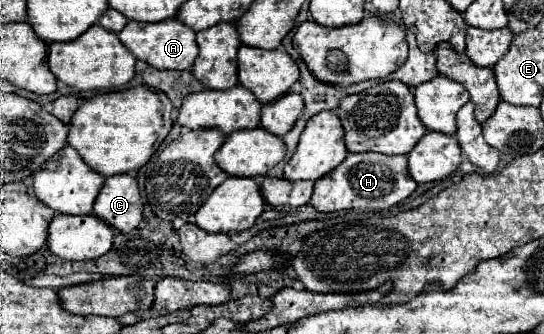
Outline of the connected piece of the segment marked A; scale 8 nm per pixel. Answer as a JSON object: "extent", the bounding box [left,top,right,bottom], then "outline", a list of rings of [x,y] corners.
{"extent":[118,20,198,70],"outline":[[[164,20],[156,24],[128,22],[128,26],[118,34],[118,38],[136,56],[136,60],[144,60],[146,64],[158,70],[190,70],[198,56],[194,34],[194,30],[190,30],[186,24],[178,20]]]}

